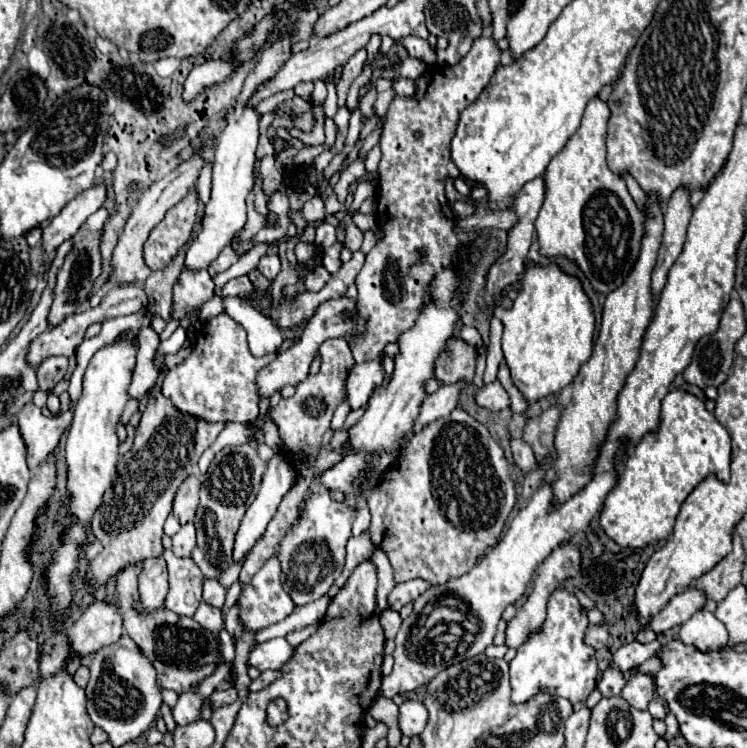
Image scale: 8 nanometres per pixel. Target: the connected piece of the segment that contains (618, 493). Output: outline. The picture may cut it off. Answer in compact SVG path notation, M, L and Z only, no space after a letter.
M671 390L661 402L659 428L645 434L639 444L633 446L617 486L605 498L601 528L623 548L643 548L665 540L673 532L681 504L701 480L717 476L721 482L729 482L729 458L729 434L715 416L705 410L705 404L685 390Z

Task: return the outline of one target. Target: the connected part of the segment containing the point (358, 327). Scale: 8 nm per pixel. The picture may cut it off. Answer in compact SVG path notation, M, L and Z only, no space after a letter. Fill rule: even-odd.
M341 296L341 298L335 298L335 300L323 302L315 310L315 314L309 320L309 324L305 326L305 330L301 334L301 340L297 340L297 344L291 346L289 350L279 352L277 354L277 360L273 364L269 364L269 368L263 368L259 372L257 384L261 388L261 396L271 396L275 390L281 390L287 384L293 384L295 386L301 380L305 380L307 374L309 374L309 366L311 366L313 358L319 356L319 346L325 340L329 340L329 338L343 338L343 340L347 340L351 344L351 338L353 336L365 336L365 332L367 332L367 320L361 318L357 300L347 298L347 296Z

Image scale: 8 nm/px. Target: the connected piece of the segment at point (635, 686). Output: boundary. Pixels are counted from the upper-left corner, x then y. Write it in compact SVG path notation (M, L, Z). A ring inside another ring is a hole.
M641 674L633 676L633 680L629 680L629 684L623 688L621 696L637 710L647 710L649 702L655 700L655 682L649 674Z

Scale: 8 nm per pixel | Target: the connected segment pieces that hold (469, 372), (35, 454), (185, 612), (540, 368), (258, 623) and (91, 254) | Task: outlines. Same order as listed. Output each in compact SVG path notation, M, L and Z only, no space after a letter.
M451 338L437 360L435 376L441 384L471 382L475 376L477 348L461 338Z
M25 404L21 414L17 416L21 436L27 444L27 464L35 470L47 456L57 448L63 430L69 426L73 412L68 410L57 416L47 416L35 404Z
M171 550L163 554L169 568L169 594L165 608L179 616L193 616L201 602L203 576L191 558L177 558Z
M531 266L525 270L525 278L521 280L523 290L513 300L511 310L501 310L497 316L501 318L505 330L503 330L503 354L505 362L511 370L511 380L523 394L527 402L537 402L547 398L549 394L559 394L565 386L571 384L571 380L577 376L579 368L589 360L593 352L593 332L595 332L595 318L589 298L583 294L581 284L577 278L571 278L563 274L557 266Z
M273 554L261 566L261 570L249 580L249 584L245 584L241 588L241 594L237 598L237 608L239 608L239 622L249 632L257 632L271 624L277 624L277 622L285 620L295 610L291 596L283 590L283 584L281 584L281 562L279 562L277 554Z
M99 208L93 216L89 216L89 220L73 236L73 248L65 256L63 266L57 272L57 284L55 284L55 290L53 290L53 304L51 304L51 310L49 310L49 316L47 316L49 328L59 326L67 316L77 314L77 312L81 312L81 310L87 308L89 296L93 292L93 284L101 276L101 270L103 270L101 240L103 240L107 218L109 218L107 208Z

